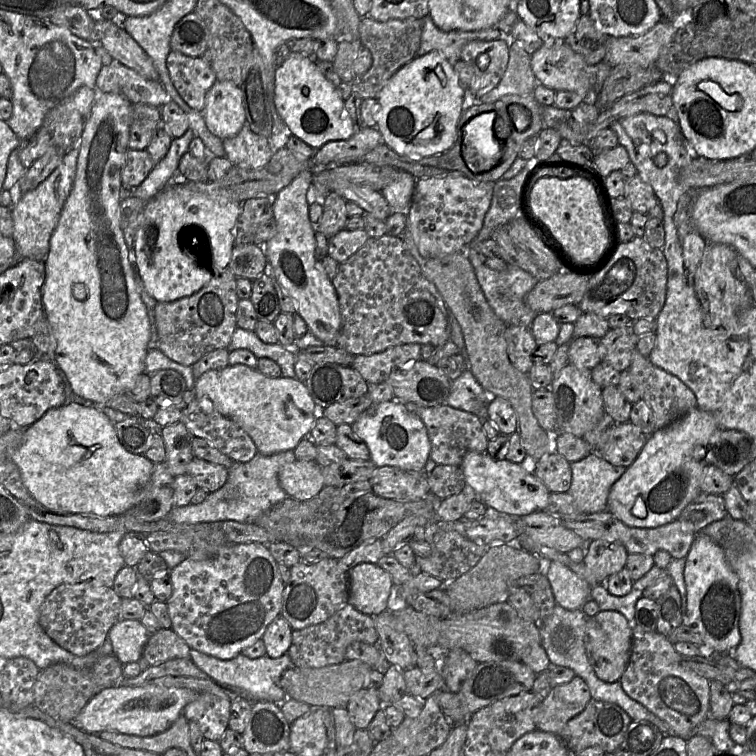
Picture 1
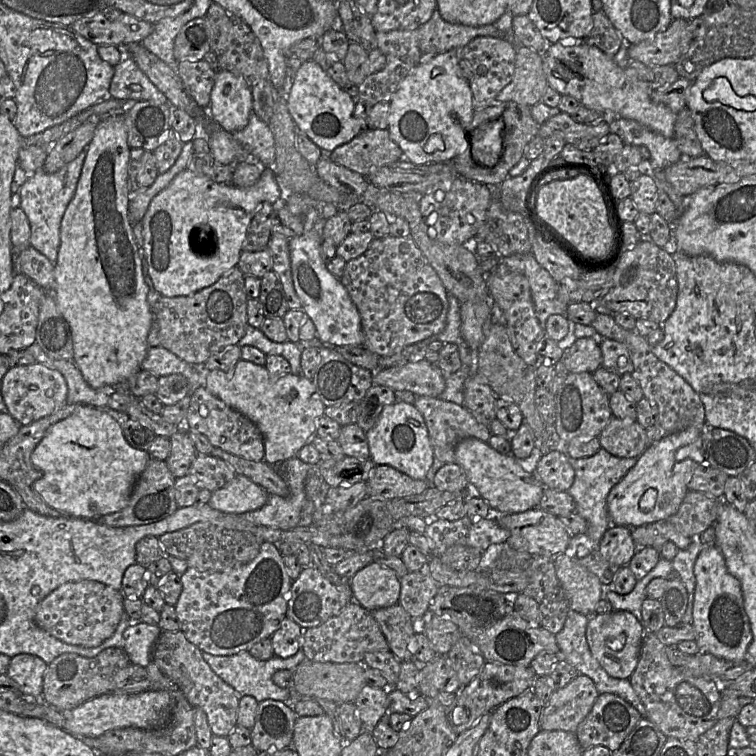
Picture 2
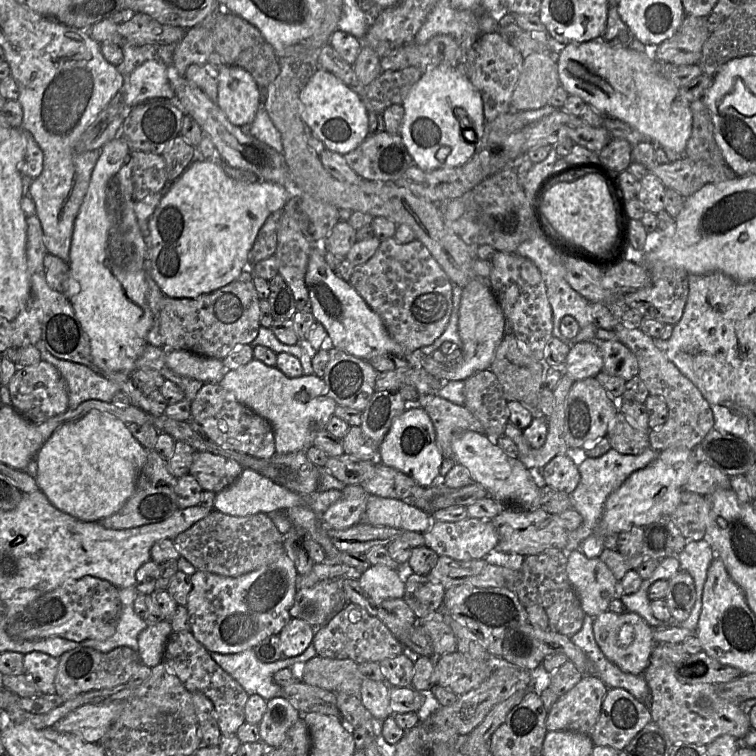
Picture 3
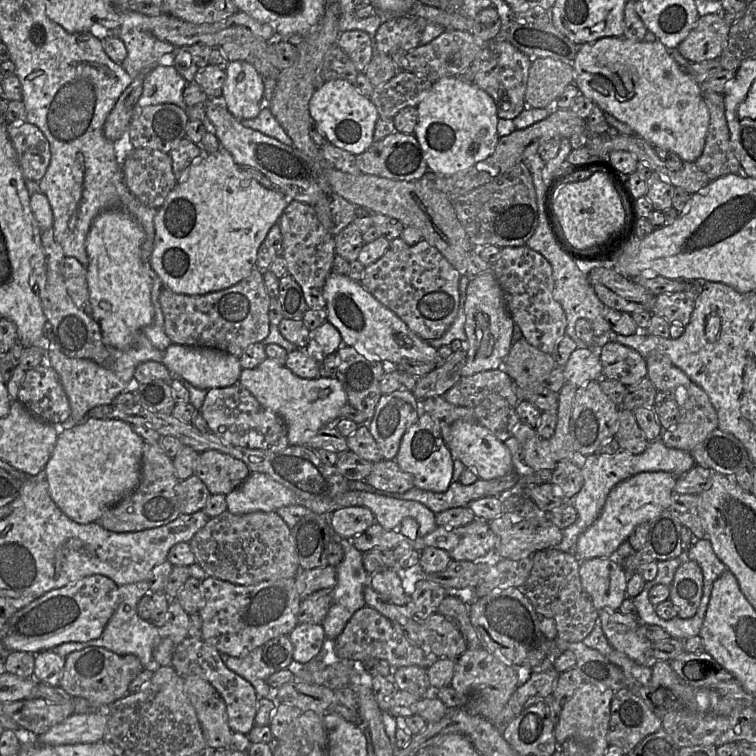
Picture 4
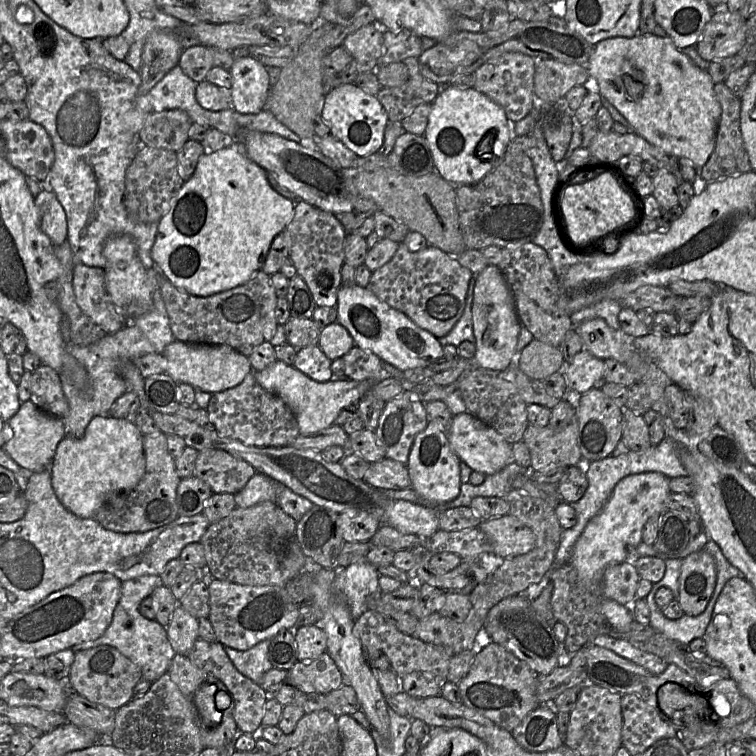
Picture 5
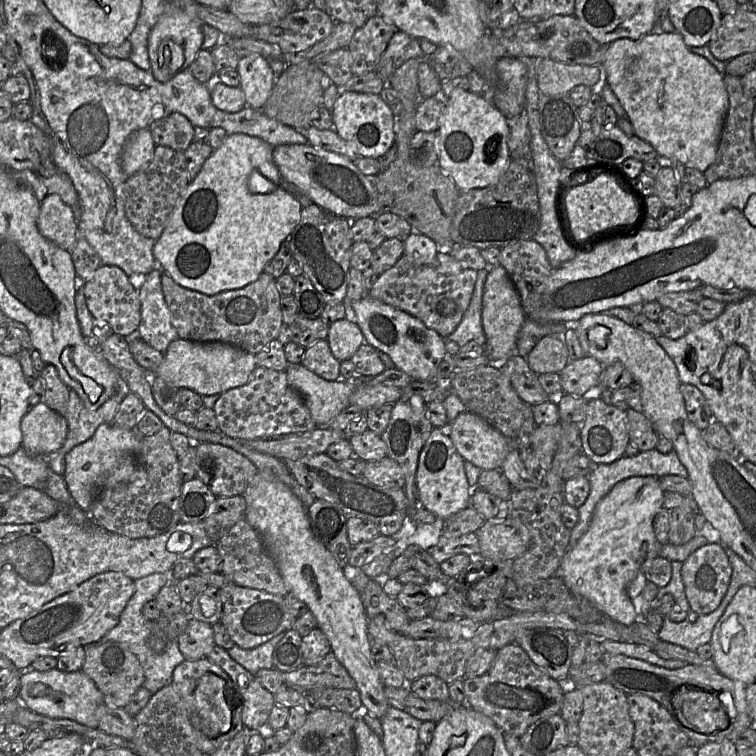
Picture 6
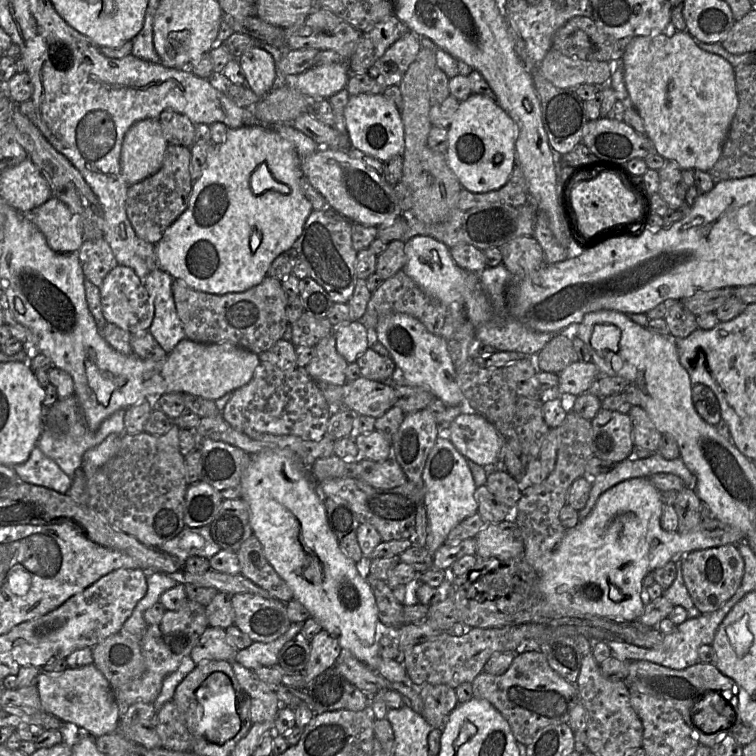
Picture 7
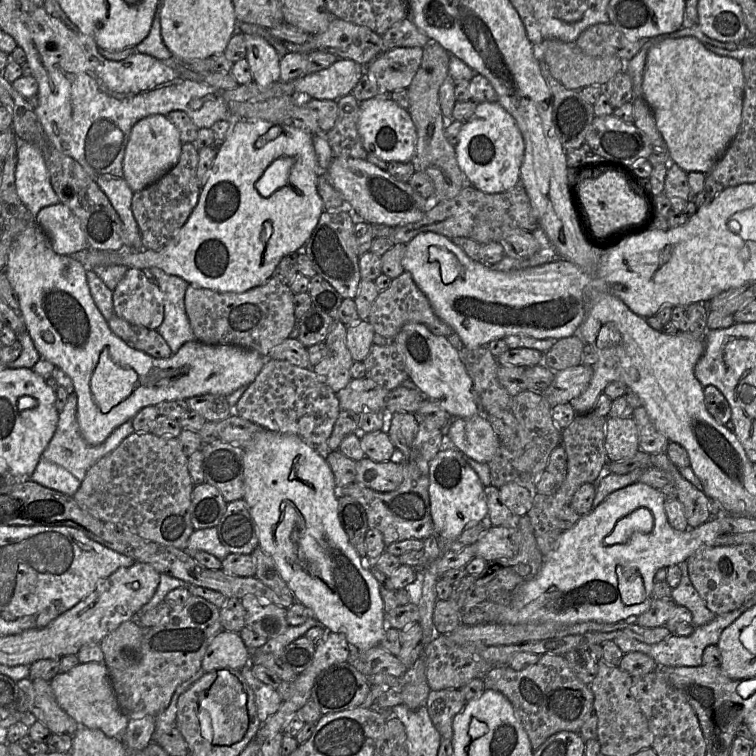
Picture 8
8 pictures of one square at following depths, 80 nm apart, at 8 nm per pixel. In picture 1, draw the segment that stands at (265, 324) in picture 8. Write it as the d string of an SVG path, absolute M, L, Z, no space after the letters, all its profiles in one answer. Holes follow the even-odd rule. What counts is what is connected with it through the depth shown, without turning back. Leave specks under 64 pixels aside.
M230 269L214 273L212 279L195 293L170 302L157 302L154 319L158 332L158 349L171 360L191 366L203 355L227 348L237 328L239 297L237 277Z

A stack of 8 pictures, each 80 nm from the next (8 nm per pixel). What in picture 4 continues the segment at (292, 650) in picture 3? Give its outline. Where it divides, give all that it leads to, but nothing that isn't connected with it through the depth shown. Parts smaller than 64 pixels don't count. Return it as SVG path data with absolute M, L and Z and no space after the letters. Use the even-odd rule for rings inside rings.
M298 623L288 634L293 644L293 660L305 664L328 651L328 639L322 624Z

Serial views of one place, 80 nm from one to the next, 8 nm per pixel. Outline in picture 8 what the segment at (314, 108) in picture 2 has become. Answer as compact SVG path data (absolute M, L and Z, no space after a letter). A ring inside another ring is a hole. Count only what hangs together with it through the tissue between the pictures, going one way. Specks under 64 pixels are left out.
M377 96L360 102L358 133L369 154L389 162L411 162L415 155L417 133L407 110L388 96Z

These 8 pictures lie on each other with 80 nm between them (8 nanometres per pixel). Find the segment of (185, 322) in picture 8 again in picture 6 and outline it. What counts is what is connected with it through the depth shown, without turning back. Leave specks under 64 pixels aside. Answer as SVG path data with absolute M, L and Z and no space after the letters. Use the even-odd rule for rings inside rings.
M156 268L142 277L142 286L139 288L141 321L137 334L152 348L164 353L169 344L179 337L171 323L171 312L164 298L161 275L161 268Z

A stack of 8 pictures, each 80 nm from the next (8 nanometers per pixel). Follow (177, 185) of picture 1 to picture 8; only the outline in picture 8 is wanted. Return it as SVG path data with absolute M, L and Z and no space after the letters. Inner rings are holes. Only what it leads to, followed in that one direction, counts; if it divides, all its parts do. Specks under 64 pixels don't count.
M237 120L220 142L197 205L167 245L160 250L99 250L87 247L70 256L82 263L85 270L109 265L139 269L158 267L168 274L179 276L188 284L217 292L241 293L262 285L273 276L283 256L306 244L324 211L317 190L321 170L313 145L314 136L289 123Z

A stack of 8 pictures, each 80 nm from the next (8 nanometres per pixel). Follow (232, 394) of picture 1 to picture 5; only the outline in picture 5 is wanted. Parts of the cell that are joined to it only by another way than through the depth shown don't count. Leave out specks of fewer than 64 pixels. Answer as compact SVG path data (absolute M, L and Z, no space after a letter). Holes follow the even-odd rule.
M277 359L261 371L253 371L257 383L269 393L279 397L292 411L299 427L300 435L319 432L333 425L339 413L350 405L357 405L359 400L384 379L391 378L384 369L376 379L364 381L330 380L317 382L300 372L292 365Z

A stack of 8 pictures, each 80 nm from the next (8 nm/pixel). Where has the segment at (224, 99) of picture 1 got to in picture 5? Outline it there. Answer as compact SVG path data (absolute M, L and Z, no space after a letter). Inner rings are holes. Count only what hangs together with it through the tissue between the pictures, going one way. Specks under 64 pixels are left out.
M251 56L235 58L230 68L232 75L232 109L243 114L257 114L266 107L270 95L269 74L267 67Z

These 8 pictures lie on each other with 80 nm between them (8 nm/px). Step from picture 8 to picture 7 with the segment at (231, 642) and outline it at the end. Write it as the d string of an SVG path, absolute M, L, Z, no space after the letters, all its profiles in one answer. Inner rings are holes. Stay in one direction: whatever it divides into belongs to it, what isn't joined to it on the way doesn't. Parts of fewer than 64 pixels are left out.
M209 626L201 635L189 657L195 664L209 660L231 662L234 661L237 651L227 643L224 629Z

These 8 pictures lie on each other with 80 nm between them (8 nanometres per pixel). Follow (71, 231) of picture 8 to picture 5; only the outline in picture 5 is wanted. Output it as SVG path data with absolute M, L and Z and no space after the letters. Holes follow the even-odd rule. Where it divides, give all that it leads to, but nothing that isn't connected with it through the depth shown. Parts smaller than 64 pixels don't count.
M44 188L34 199L39 213L41 230L54 245L67 241L66 212L55 193L49 188Z

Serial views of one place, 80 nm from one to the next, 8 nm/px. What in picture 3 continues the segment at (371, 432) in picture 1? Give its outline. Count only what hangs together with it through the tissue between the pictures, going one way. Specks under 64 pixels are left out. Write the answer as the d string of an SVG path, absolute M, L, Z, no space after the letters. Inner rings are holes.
M421 407L406 409L392 423L377 449L377 460L411 477L420 487L439 482L444 457L436 441L436 433L429 415Z

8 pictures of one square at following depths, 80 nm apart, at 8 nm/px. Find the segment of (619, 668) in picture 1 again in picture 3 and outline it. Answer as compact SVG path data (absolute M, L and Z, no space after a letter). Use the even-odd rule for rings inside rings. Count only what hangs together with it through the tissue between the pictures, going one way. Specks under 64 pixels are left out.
M629 611L623 614L603 612L594 619L593 633L605 657L623 672L639 675L647 668L653 646L656 643L653 640L652 627L636 613Z

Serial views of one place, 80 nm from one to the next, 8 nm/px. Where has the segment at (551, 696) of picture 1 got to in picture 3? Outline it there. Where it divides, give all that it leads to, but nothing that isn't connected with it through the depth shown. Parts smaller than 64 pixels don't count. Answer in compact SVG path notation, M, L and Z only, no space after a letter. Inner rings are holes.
M583 675L581 681L560 696L548 711L548 732L573 731L589 735L601 713L609 688L595 675Z

